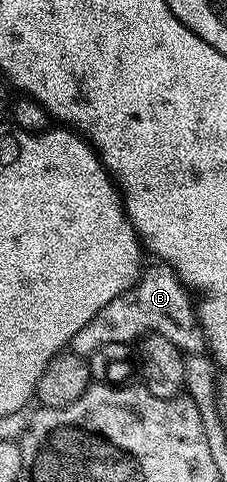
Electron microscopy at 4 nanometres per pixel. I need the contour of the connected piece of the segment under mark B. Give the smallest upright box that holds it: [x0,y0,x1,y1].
[71,263,206,359]

